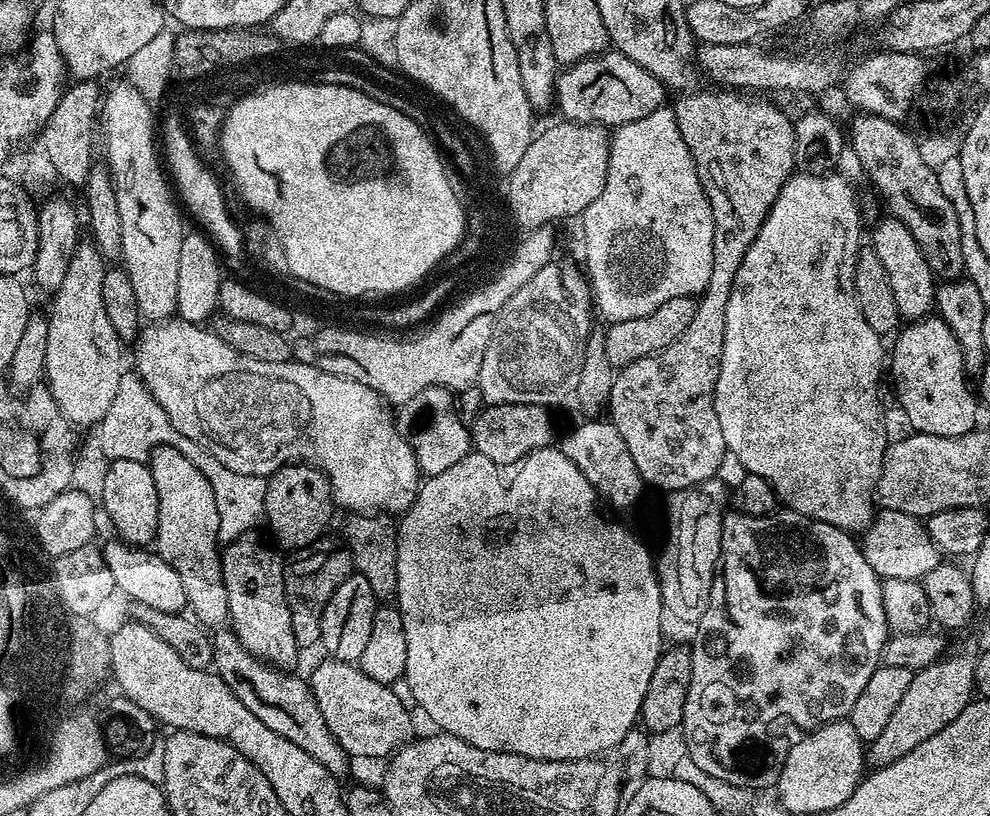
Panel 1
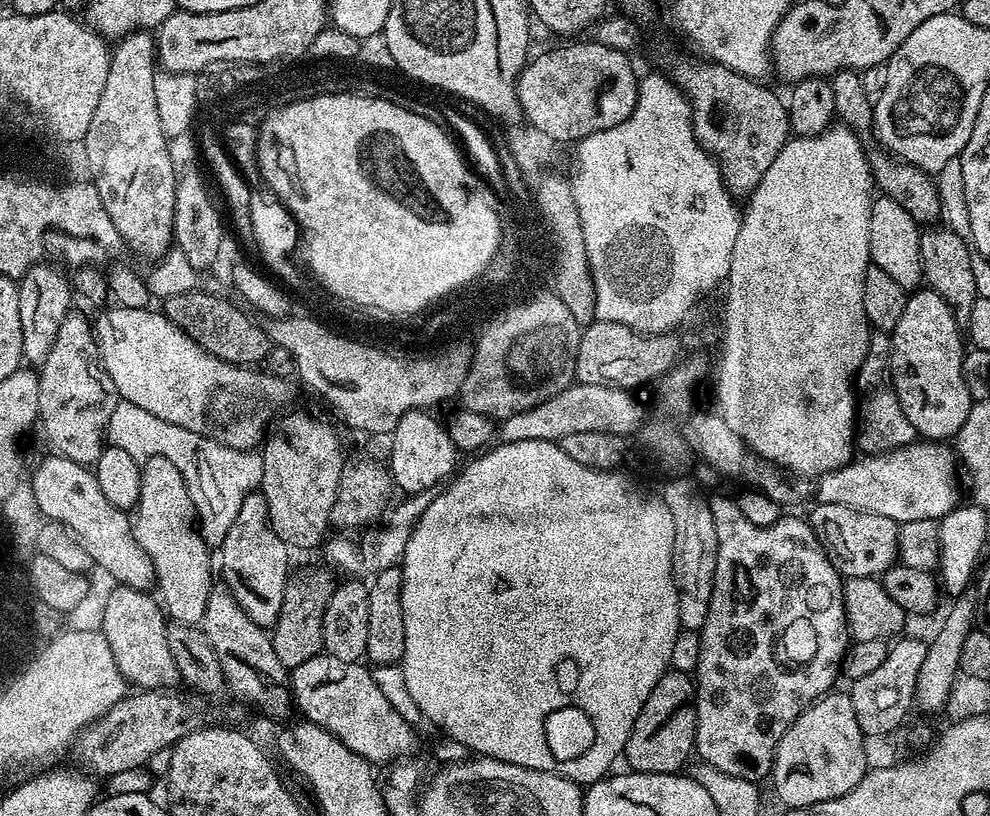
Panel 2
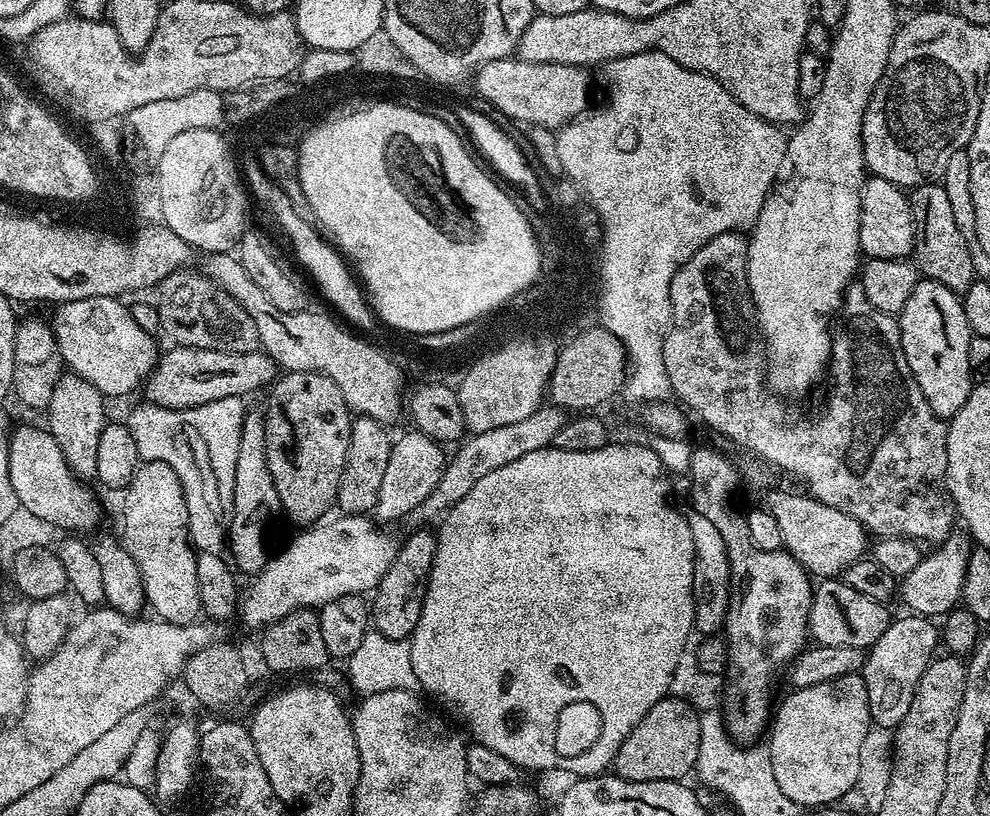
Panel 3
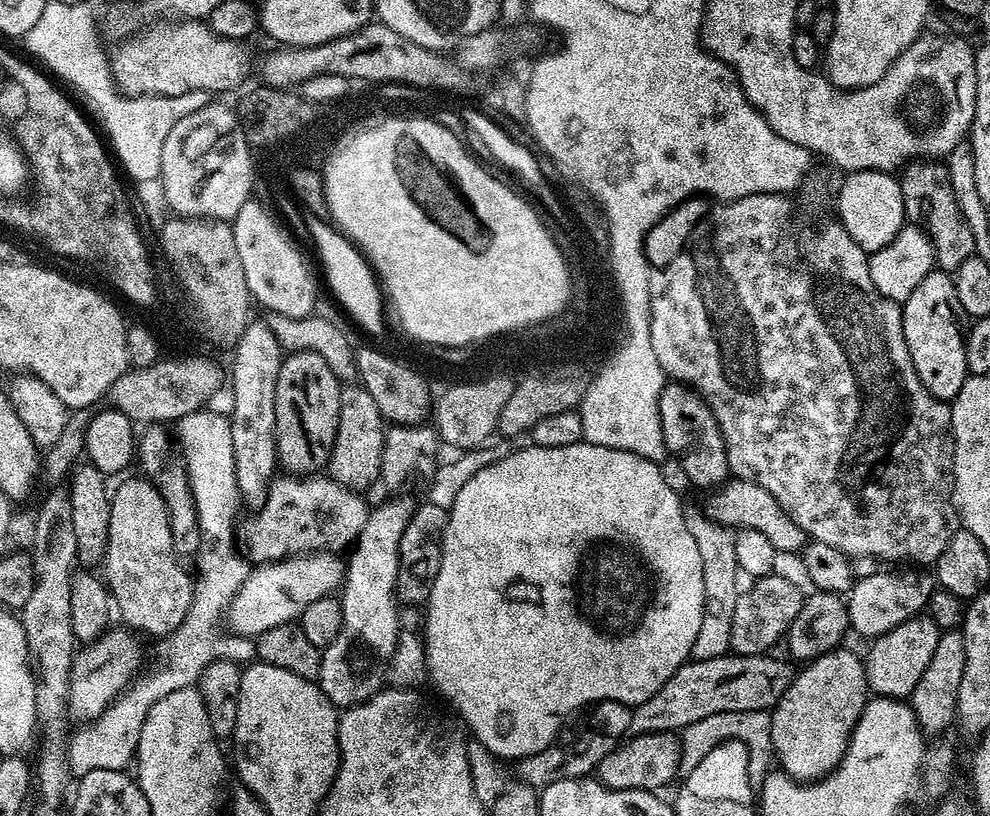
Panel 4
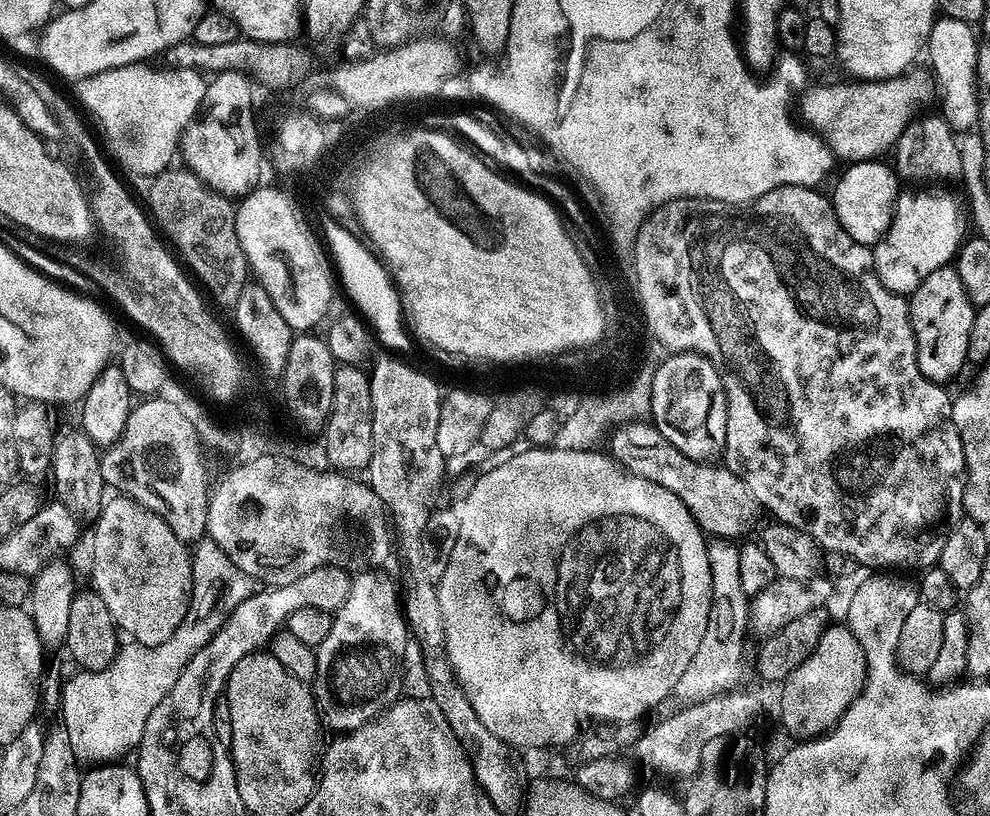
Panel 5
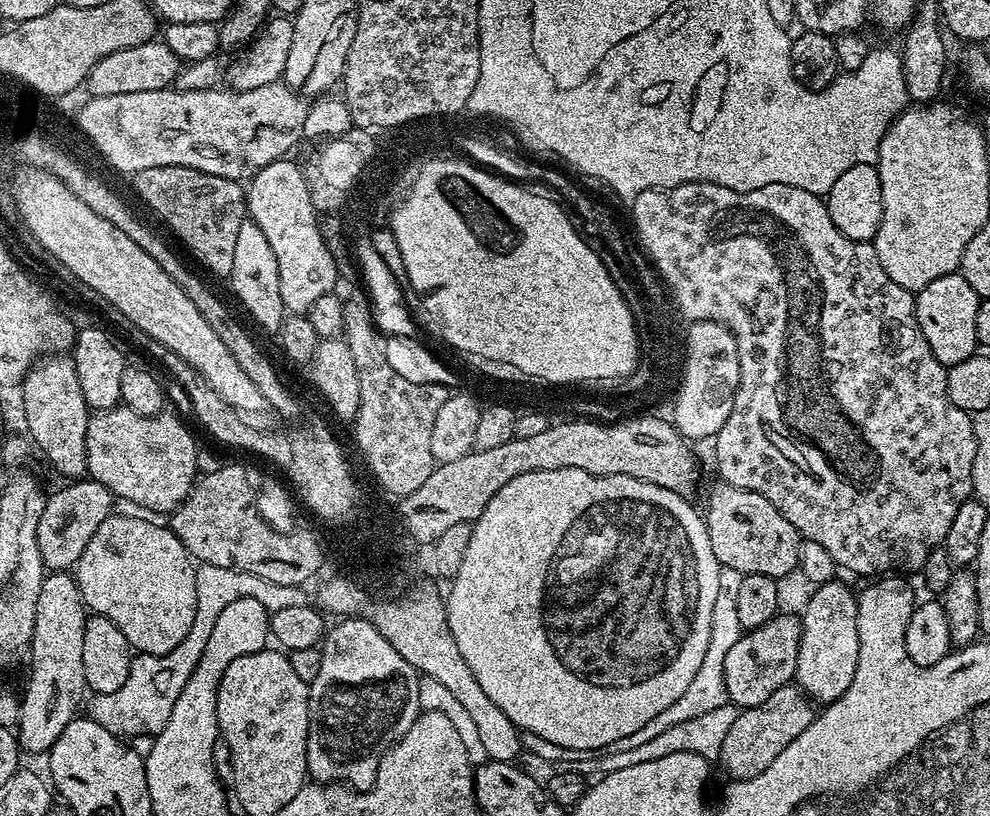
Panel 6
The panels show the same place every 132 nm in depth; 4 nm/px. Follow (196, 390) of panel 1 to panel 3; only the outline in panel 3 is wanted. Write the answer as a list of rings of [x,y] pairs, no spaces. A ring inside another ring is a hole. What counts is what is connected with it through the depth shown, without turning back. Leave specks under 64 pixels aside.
[[[87,296],[81,300],[71,300],[59,305],[55,309],[50,327],[56,336],[61,361],[66,365],[67,371],[73,376],[81,376],[95,388],[103,392],[105,397],[124,396],[127,392],[138,389],[145,383],[158,359],[158,349],[153,333],[142,330],[138,322],[134,322],[131,311],[120,305],[121,301],[114,296]]]

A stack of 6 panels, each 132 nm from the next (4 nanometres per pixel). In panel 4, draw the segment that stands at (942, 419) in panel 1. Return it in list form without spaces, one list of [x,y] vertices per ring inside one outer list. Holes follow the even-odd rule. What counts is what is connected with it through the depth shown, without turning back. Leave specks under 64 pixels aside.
[[[933,270],[918,286],[914,294],[902,302],[902,330],[914,370],[922,378],[922,386],[930,390],[932,396],[950,402],[962,390],[970,373],[966,362],[966,317],[962,302],[958,302],[956,281],[943,270]]]

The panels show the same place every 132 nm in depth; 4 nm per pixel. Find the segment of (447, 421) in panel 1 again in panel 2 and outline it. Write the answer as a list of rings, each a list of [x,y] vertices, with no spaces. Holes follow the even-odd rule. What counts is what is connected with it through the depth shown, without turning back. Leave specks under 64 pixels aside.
[[[411,408],[409,412],[402,414],[395,430],[390,434],[392,453],[386,456],[386,464],[392,473],[393,485],[399,491],[401,488],[401,493],[411,494],[435,489],[439,480],[447,481],[457,471],[458,451],[451,440],[449,429],[444,424],[440,425],[432,414],[423,408]]]

